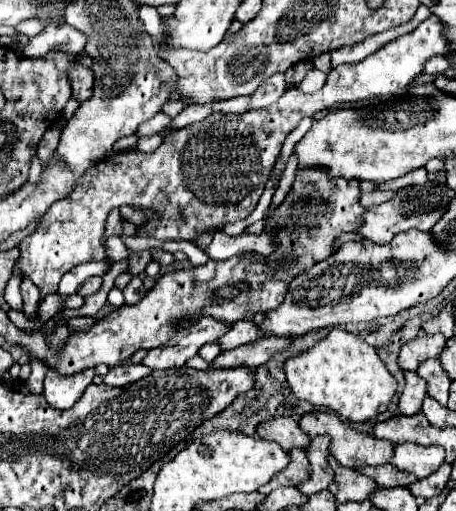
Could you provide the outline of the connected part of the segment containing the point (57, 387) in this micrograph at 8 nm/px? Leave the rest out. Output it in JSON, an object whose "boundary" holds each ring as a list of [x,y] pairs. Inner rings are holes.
{"boundary":[[[49,368],[45,374],[45,398],[51,406],[57,406],[61,410],[73,406],[81,394],[85,392],[85,388],[91,384],[95,376],[95,368],[87,368],[81,370],[77,374],[71,376],[63,376],[57,370]]]}

